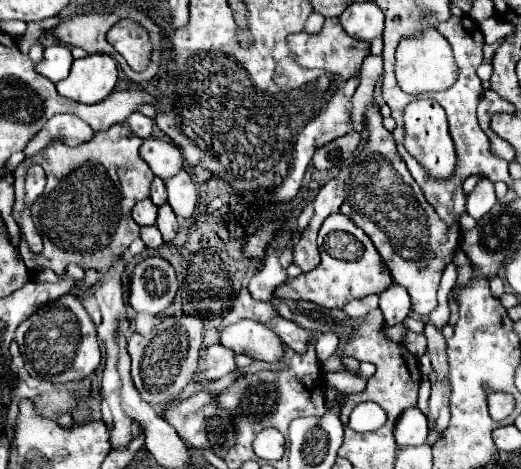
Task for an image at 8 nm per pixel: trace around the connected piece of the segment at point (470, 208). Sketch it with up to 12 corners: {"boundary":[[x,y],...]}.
{"boundary":[[481,178],[467,198],[467,212],[479,220],[495,206],[493,182]]}

